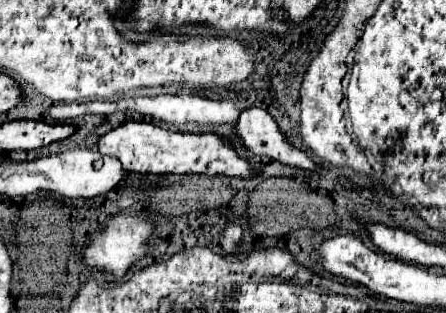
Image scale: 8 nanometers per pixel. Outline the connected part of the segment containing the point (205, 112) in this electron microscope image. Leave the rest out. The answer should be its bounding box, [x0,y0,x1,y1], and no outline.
[105,95,239,125]

